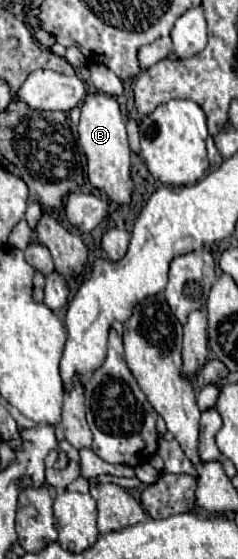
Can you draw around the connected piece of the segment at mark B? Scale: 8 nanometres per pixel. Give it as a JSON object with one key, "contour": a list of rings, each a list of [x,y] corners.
{"contour":[[[89,94],[81,106],[81,120],[78,124],[77,146],[87,159],[87,178],[93,188],[107,196],[109,202],[123,206],[131,204],[131,194],[135,190],[131,176],[131,150],[127,142],[126,119],[121,116],[119,104],[107,94]]]}

